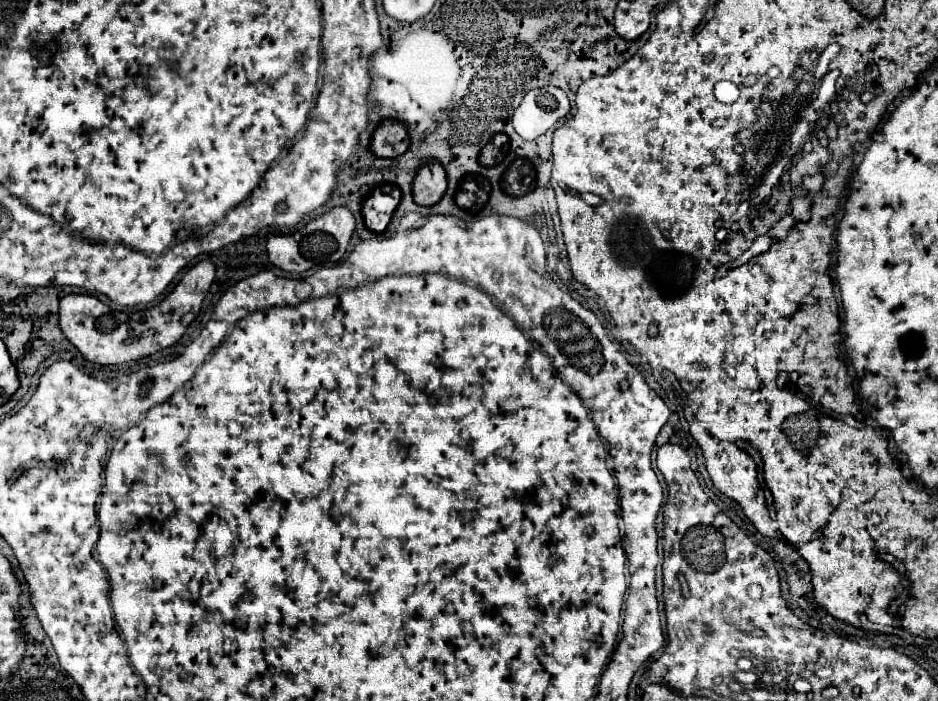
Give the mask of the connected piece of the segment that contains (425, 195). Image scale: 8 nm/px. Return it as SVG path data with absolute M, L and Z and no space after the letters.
M427 163L419 169L415 181L413 181L413 199L417 205L431 207L441 199L447 191L447 175L441 163Z

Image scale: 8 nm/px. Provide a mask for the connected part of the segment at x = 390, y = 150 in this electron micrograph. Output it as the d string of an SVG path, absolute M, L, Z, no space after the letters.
M385 119L373 133L371 149L377 157L397 157L409 149L409 131L395 119Z

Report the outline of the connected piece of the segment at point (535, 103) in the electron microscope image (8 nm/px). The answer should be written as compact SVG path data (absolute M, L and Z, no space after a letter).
M559 87L533 89L513 113L513 127L523 139L537 139L553 129L571 111L569 97Z

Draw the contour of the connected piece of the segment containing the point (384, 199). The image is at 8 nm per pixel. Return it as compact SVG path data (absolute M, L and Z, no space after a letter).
M375 189L365 201L363 201L363 219L367 229L373 233L383 233L401 201L401 191L393 189L391 193L383 193L381 189Z

